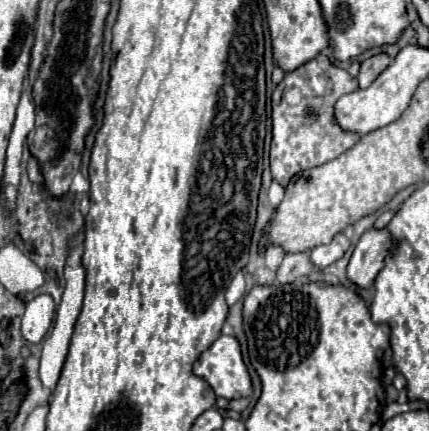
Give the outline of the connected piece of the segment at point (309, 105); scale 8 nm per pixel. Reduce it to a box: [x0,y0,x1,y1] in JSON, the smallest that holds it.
[270,54,358,186]

